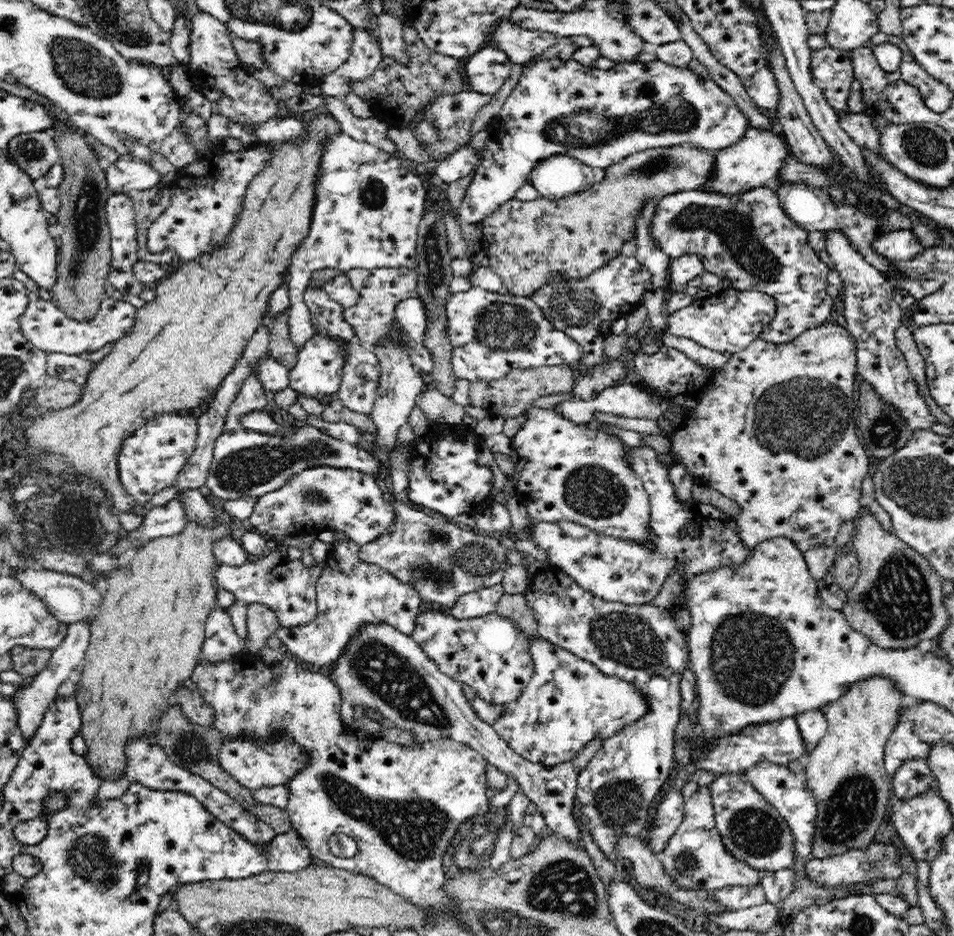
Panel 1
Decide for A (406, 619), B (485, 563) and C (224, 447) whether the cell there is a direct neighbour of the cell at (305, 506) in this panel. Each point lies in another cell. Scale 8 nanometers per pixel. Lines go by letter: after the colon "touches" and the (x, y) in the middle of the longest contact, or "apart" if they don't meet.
A: touches (353, 541)
B: touches (385, 528)
C: touches (314, 466)

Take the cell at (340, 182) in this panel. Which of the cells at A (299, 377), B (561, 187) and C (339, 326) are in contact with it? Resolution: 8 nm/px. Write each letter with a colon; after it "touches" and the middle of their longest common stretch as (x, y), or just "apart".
A: touches (305, 341)
B: apart
C: touches (308, 308)

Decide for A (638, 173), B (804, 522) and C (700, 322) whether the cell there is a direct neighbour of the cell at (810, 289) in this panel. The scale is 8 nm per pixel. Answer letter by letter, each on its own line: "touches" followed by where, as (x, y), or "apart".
A: touches (680, 191)
B: touches (790, 339)
C: touches (765, 293)

